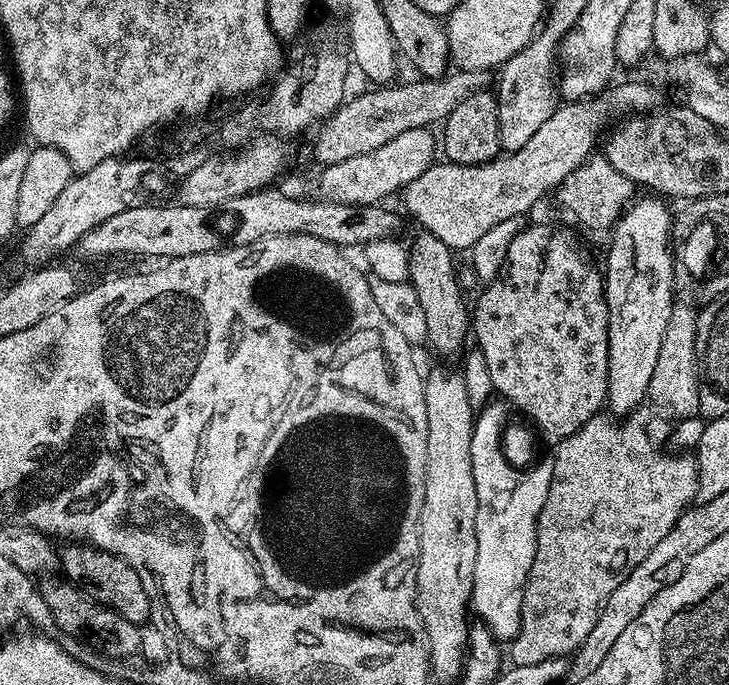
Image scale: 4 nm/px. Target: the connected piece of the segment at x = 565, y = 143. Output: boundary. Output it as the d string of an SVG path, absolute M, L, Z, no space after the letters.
M616 82L591 98L561 103L522 150L501 154L485 164L433 162L402 190L404 208L423 231L446 242L448 248L471 250L486 230L506 222L506 218L528 214L548 191L549 195L558 188L566 174L597 151L604 127L629 114L647 114L659 100L659 94L648 84Z

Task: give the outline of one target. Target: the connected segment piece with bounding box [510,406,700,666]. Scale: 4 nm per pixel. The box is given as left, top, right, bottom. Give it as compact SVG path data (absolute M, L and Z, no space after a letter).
M641 406L635 412L627 413L620 419L613 418L608 414L598 414L594 418L590 418L590 422L586 422L586 426L574 430L574 434L570 434L570 438L561 440L559 444L555 445L556 456L551 457L550 490L546 494L542 514L538 514L536 523L534 566L530 566L530 574L524 587L520 629L510 642L513 665L534 666L538 662L571 657L580 644L586 642L586 634L590 634L590 630L594 630L594 622L598 622L598 614L602 610L606 598L610 598L610 594L614 594L614 590L618 590L620 583L625 580L626 574L630 574L630 570L634 570L634 566L638 566L638 562L642 562L642 558L646 558L646 554L650 554L650 550L654 550L654 546L658 546L658 542L662 542L662 538L666 538L666 534L670 534L670 526L674 526L674 522L678 522L680 515L696 500L696 492L700 489L700 475L696 469L695 459L691 455L671 456L664 449L668 444L667 422L669 423L659 411L648 406Z

